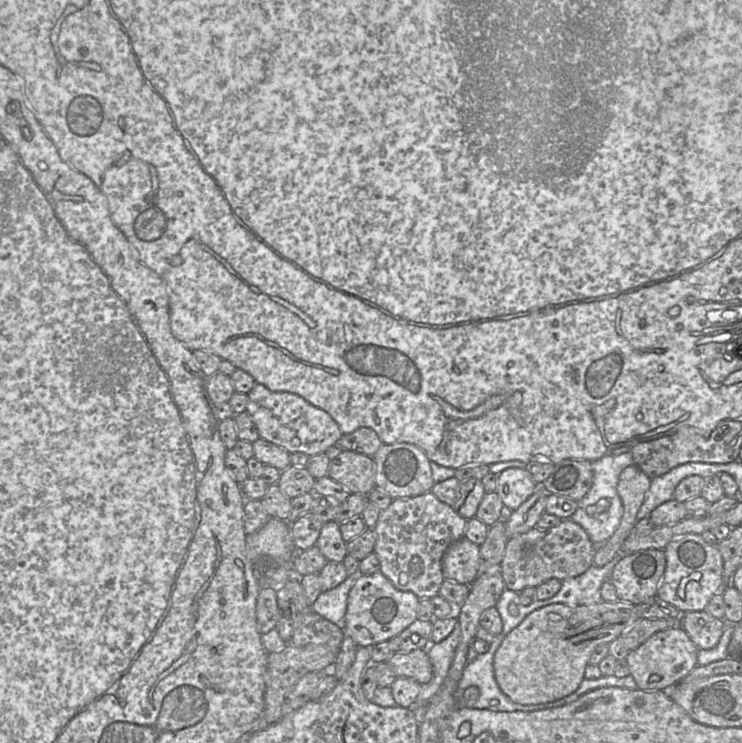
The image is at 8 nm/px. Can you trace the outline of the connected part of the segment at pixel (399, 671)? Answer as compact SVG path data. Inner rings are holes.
M424 649L408 653L394 653L387 660L397 678L411 678L421 685L427 684L433 678L433 667Z

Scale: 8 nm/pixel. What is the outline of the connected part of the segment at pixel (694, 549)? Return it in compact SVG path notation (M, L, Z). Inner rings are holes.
M686 534L673 539L664 548L666 569L657 591L657 597L675 606L681 613L706 610L710 599L725 588L723 560L717 546L708 544L699 534Z

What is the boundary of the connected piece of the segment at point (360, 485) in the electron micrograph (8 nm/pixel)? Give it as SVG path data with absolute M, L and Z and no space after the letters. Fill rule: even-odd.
M343 450L330 460L328 473L334 481L345 486L350 494L368 495L375 487L376 465L373 457Z

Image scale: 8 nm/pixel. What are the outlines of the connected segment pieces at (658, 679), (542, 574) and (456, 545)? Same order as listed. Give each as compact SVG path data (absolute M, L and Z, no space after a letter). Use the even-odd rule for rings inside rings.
M677 625L653 634L638 648L629 651L626 661L639 689L663 690L676 685L697 666L697 646L685 630Z
M564 519L555 527L534 527L526 533L509 538L500 571L506 588L520 592L526 587L537 588L550 579L562 581L583 574L593 565L596 551L587 532L573 520Z
M462 537L452 543L442 557L445 579L470 585L477 578L480 565L480 546Z

